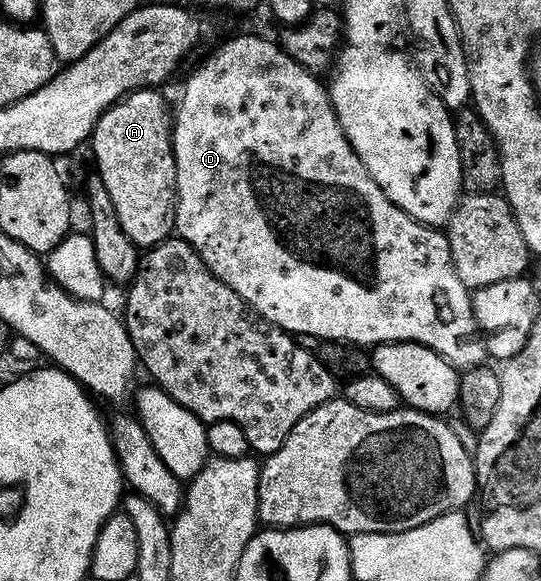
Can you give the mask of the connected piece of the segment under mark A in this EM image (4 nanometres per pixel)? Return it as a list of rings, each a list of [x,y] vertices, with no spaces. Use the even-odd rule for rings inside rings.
[[[156,87],[133,89],[100,116],[92,129],[90,146],[96,160],[95,172],[110,193],[118,215],[120,229],[137,247],[151,247],[173,236],[176,223],[176,164],[172,154],[170,105]]]

